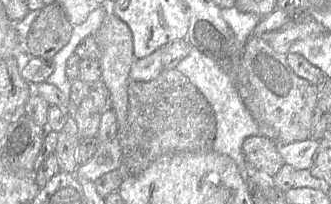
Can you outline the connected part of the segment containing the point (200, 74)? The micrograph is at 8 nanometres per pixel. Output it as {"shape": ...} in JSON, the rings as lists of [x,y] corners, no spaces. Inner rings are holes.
{"shape":[[[193,46],[189,54],[175,68],[187,77],[201,93],[216,101],[215,114],[219,118],[220,136],[217,138],[213,152],[232,158],[245,176],[246,161],[242,151],[243,142],[249,136],[261,135],[261,132],[258,129],[258,124],[243,105],[232,78],[216,62]]]}

